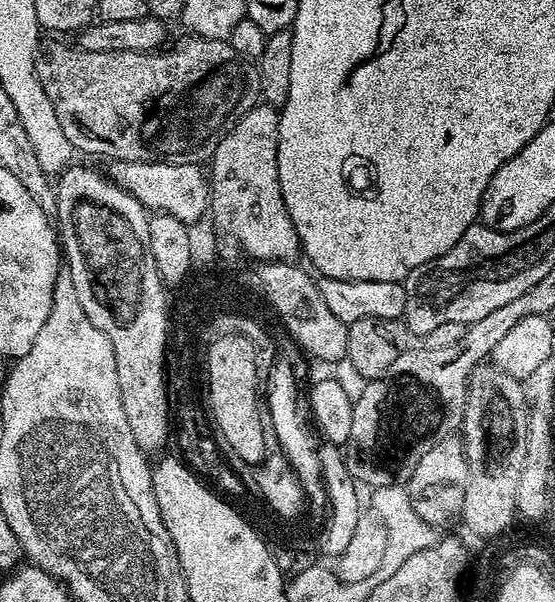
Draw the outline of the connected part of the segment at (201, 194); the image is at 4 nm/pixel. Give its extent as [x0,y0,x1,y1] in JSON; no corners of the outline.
[107,161,209,225]

